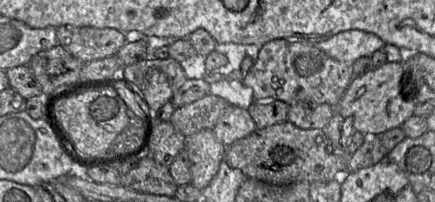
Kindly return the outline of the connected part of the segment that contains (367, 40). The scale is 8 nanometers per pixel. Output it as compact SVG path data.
M348 30L315 44L330 57L353 64L358 58L371 56L383 49L385 43L373 33L362 30Z

